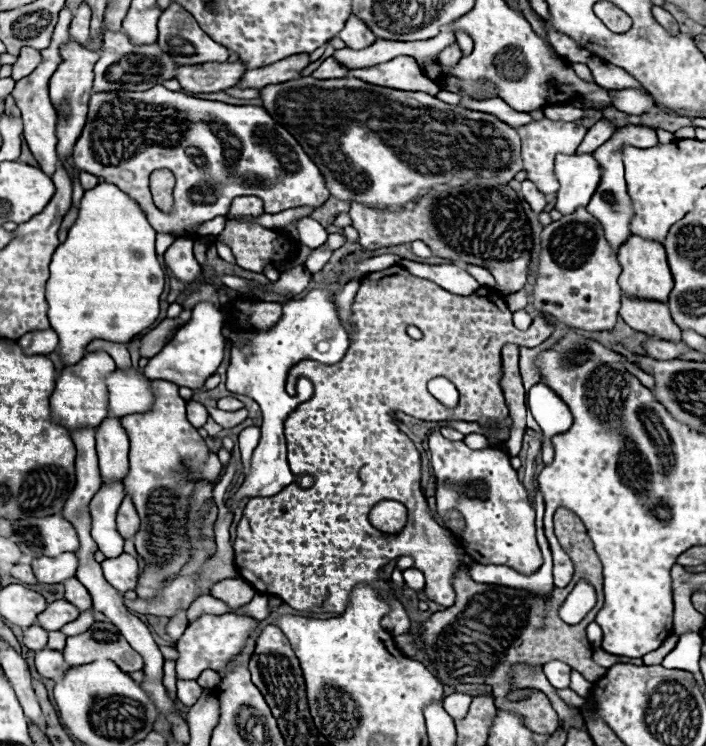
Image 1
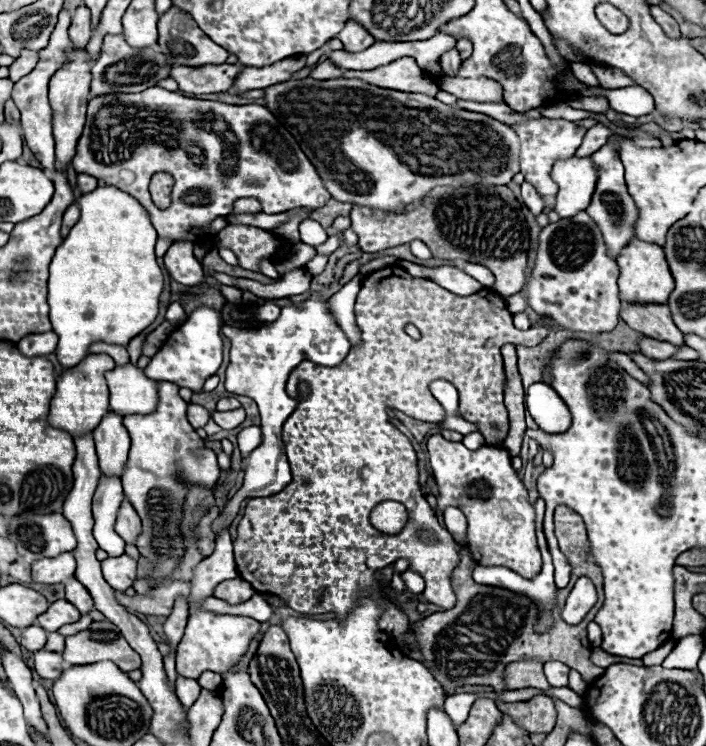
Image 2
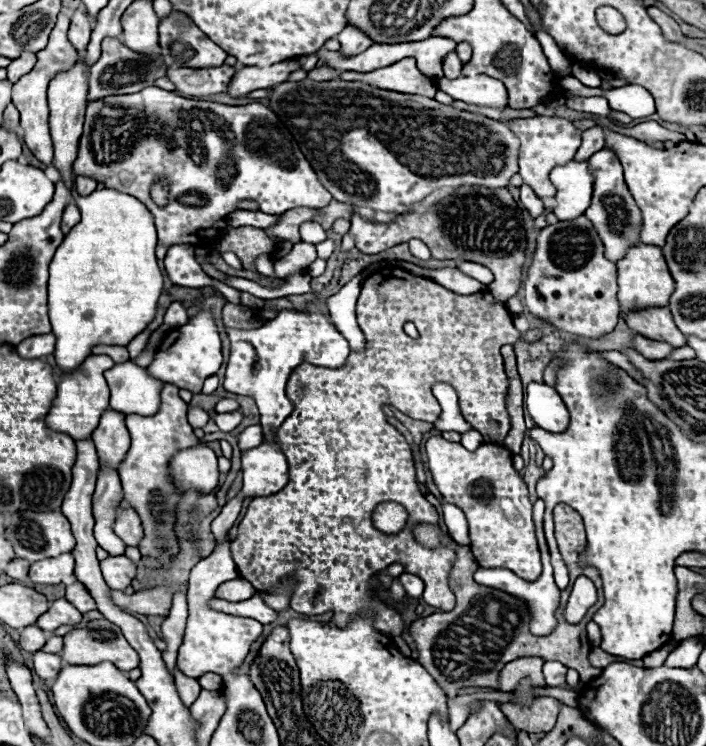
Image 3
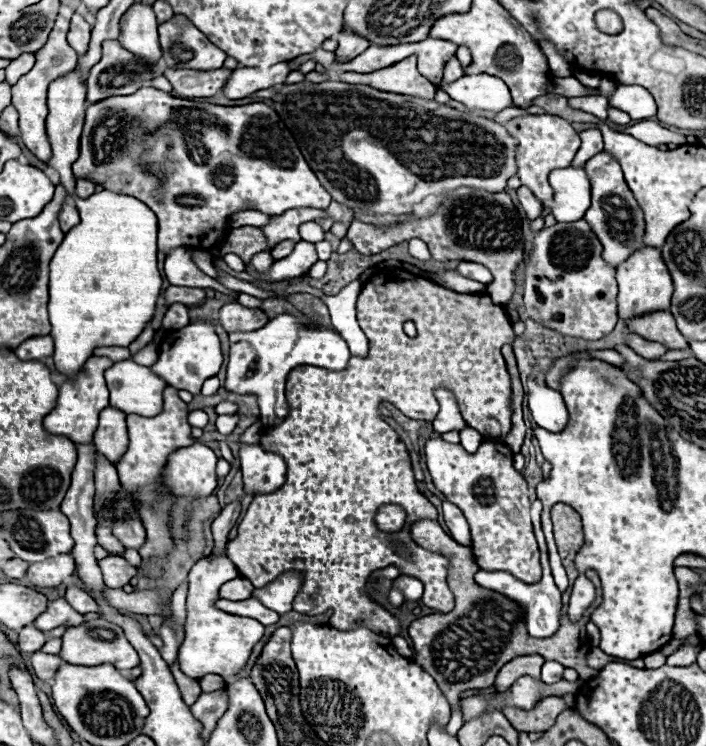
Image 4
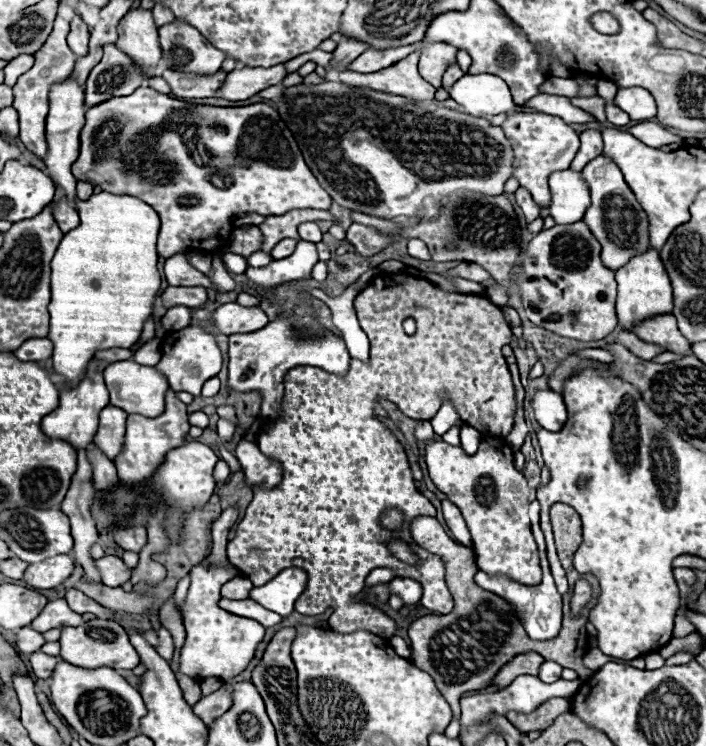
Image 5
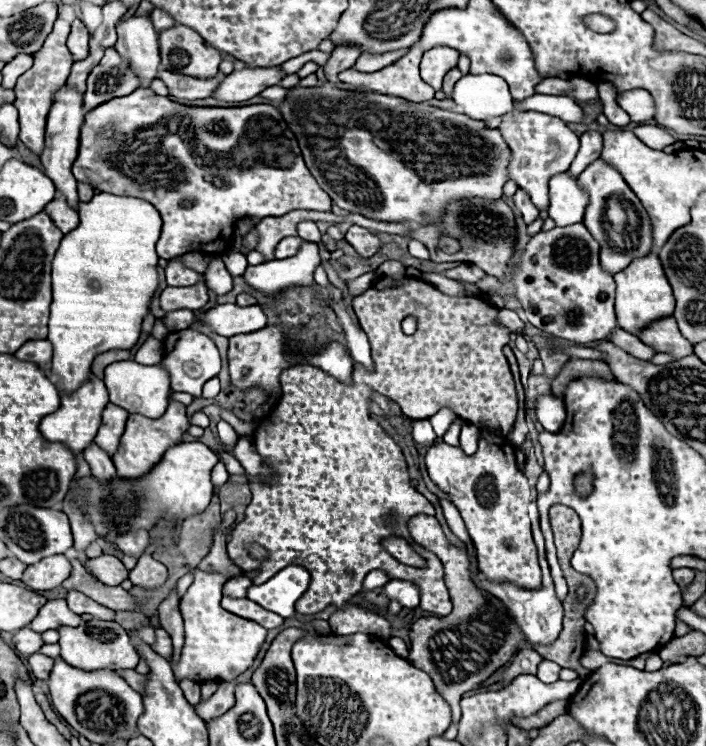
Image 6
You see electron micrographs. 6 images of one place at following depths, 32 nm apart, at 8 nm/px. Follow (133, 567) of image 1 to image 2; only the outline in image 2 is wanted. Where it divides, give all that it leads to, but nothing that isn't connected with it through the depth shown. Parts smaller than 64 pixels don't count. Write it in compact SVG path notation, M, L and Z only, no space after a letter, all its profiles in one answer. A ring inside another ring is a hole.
M126 554L118 558L106 558L102 560L102 572L104 572L106 582L114 590L126 592L136 582L136 560Z

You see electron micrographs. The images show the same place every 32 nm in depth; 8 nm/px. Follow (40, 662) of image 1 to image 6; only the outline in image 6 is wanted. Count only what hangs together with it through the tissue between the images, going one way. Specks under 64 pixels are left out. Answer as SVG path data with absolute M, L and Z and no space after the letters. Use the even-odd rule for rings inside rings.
M36 652L36 654L32 654L32 656L28 658L28 662L30 662L30 670L32 670L32 674L34 674L36 678L40 678L40 680L48 680L48 676L50 676L50 672L52 672L54 658Z

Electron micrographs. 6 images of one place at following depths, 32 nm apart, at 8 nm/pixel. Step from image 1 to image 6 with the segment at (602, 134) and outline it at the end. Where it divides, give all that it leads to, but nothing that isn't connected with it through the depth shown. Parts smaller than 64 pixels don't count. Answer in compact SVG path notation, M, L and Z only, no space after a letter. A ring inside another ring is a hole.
M592 130L584 132L580 136L580 150L578 150L578 154L576 154L568 172L570 174L580 174L588 164L592 164L600 156L600 152L602 152L602 134L592 132Z

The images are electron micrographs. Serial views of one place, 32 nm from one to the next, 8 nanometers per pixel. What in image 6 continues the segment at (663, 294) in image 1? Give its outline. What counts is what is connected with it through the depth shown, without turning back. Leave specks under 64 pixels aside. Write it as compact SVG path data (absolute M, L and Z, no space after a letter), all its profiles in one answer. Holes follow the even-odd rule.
M648 252L648 256L642 256L640 260L628 264L628 268L620 270L614 276L614 280L616 280L616 318L622 330L638 334L638 330L644 328L648 322L672 316L674 296L656 252Z

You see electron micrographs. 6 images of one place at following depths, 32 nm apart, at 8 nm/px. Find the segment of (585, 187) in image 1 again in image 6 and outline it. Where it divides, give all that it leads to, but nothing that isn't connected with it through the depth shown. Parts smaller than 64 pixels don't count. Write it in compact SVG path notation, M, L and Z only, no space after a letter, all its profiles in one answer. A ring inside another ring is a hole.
M560 172L550 180L550 208L548 214L556 226L578 224L584 218L588 196L580 188L578 178L570 172Z

